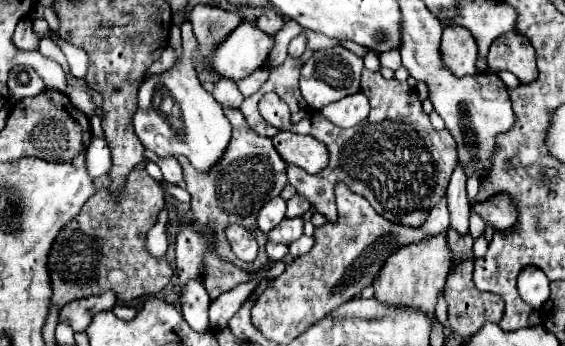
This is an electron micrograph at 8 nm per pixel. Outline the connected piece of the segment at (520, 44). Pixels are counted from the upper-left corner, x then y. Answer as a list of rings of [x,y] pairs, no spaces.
[[[516,31],[510,35],[500,35],[492,41],[488,67],[492,71],[510,71],[520,79],[520,83],[532,83],[538,77],[534,47]]]

